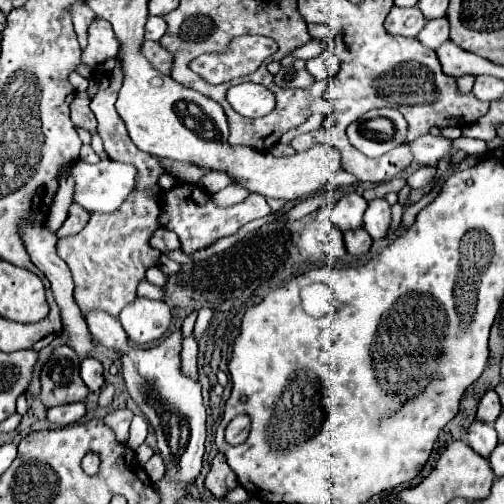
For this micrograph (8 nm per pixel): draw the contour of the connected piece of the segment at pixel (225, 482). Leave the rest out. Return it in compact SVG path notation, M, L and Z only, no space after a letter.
M217 453L215 459L211 461L211 469L205 477L205 487L213 493L213 495L225 495L231 489L235 489L239 485L237 475L231 471L231 467L227 465L227 459L223 453Z

